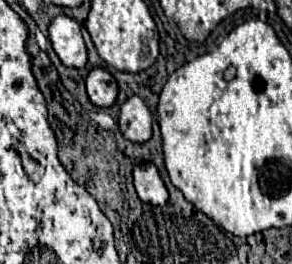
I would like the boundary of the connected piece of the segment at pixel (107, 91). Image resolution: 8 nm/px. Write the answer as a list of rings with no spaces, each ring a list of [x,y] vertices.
[[[97,67],[87,75],[87,95],[93,105],[111,107],[117,99],[117,93],[119,93],[117,81],[107,69]]]

